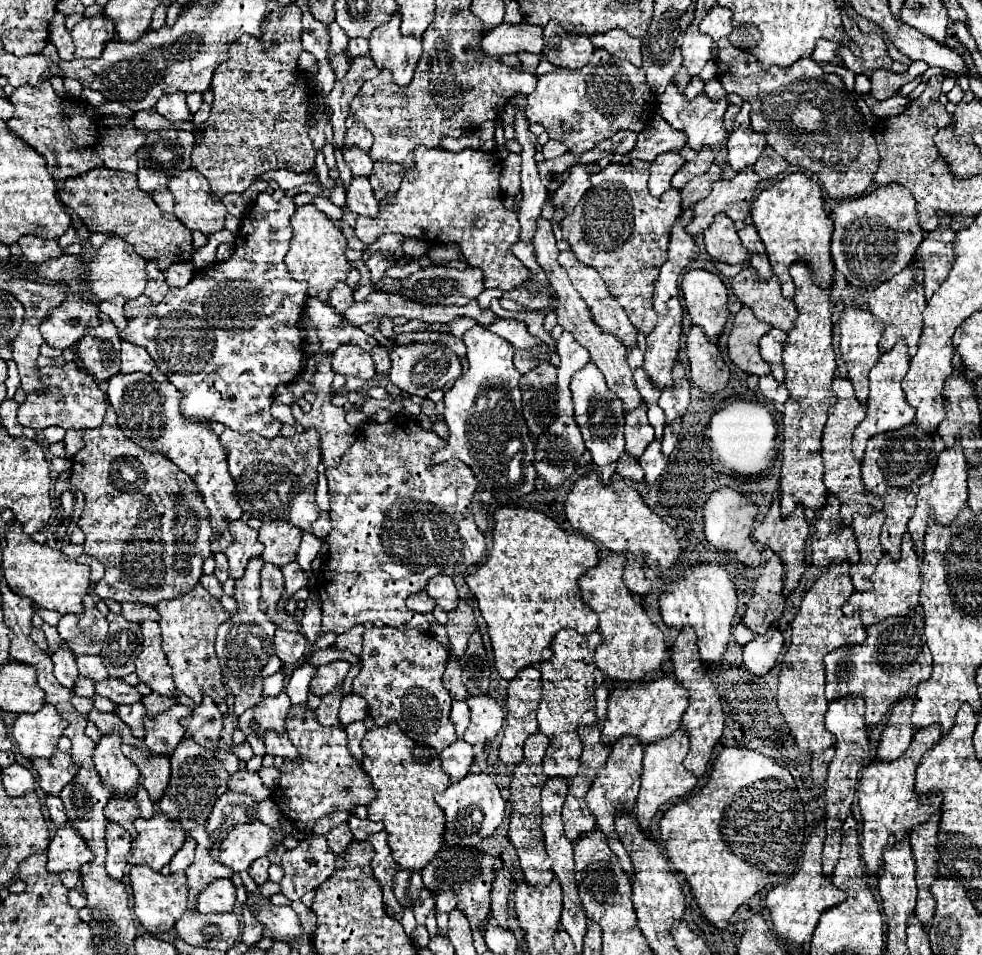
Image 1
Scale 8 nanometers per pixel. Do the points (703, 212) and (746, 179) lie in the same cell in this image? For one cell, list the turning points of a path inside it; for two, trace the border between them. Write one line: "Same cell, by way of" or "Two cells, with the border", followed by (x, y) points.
Same cell, by way of (725, 195)

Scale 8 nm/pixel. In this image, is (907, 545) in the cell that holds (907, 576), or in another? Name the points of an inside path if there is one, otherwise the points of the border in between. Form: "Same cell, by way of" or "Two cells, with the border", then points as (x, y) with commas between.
Same cell, by way of (911, 560)

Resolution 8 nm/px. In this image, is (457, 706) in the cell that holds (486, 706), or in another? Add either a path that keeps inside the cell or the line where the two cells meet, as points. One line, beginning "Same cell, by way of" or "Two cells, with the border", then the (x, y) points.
Two cells, with the border (466, 700), (466, 703), (468, 704), (471, 713)

